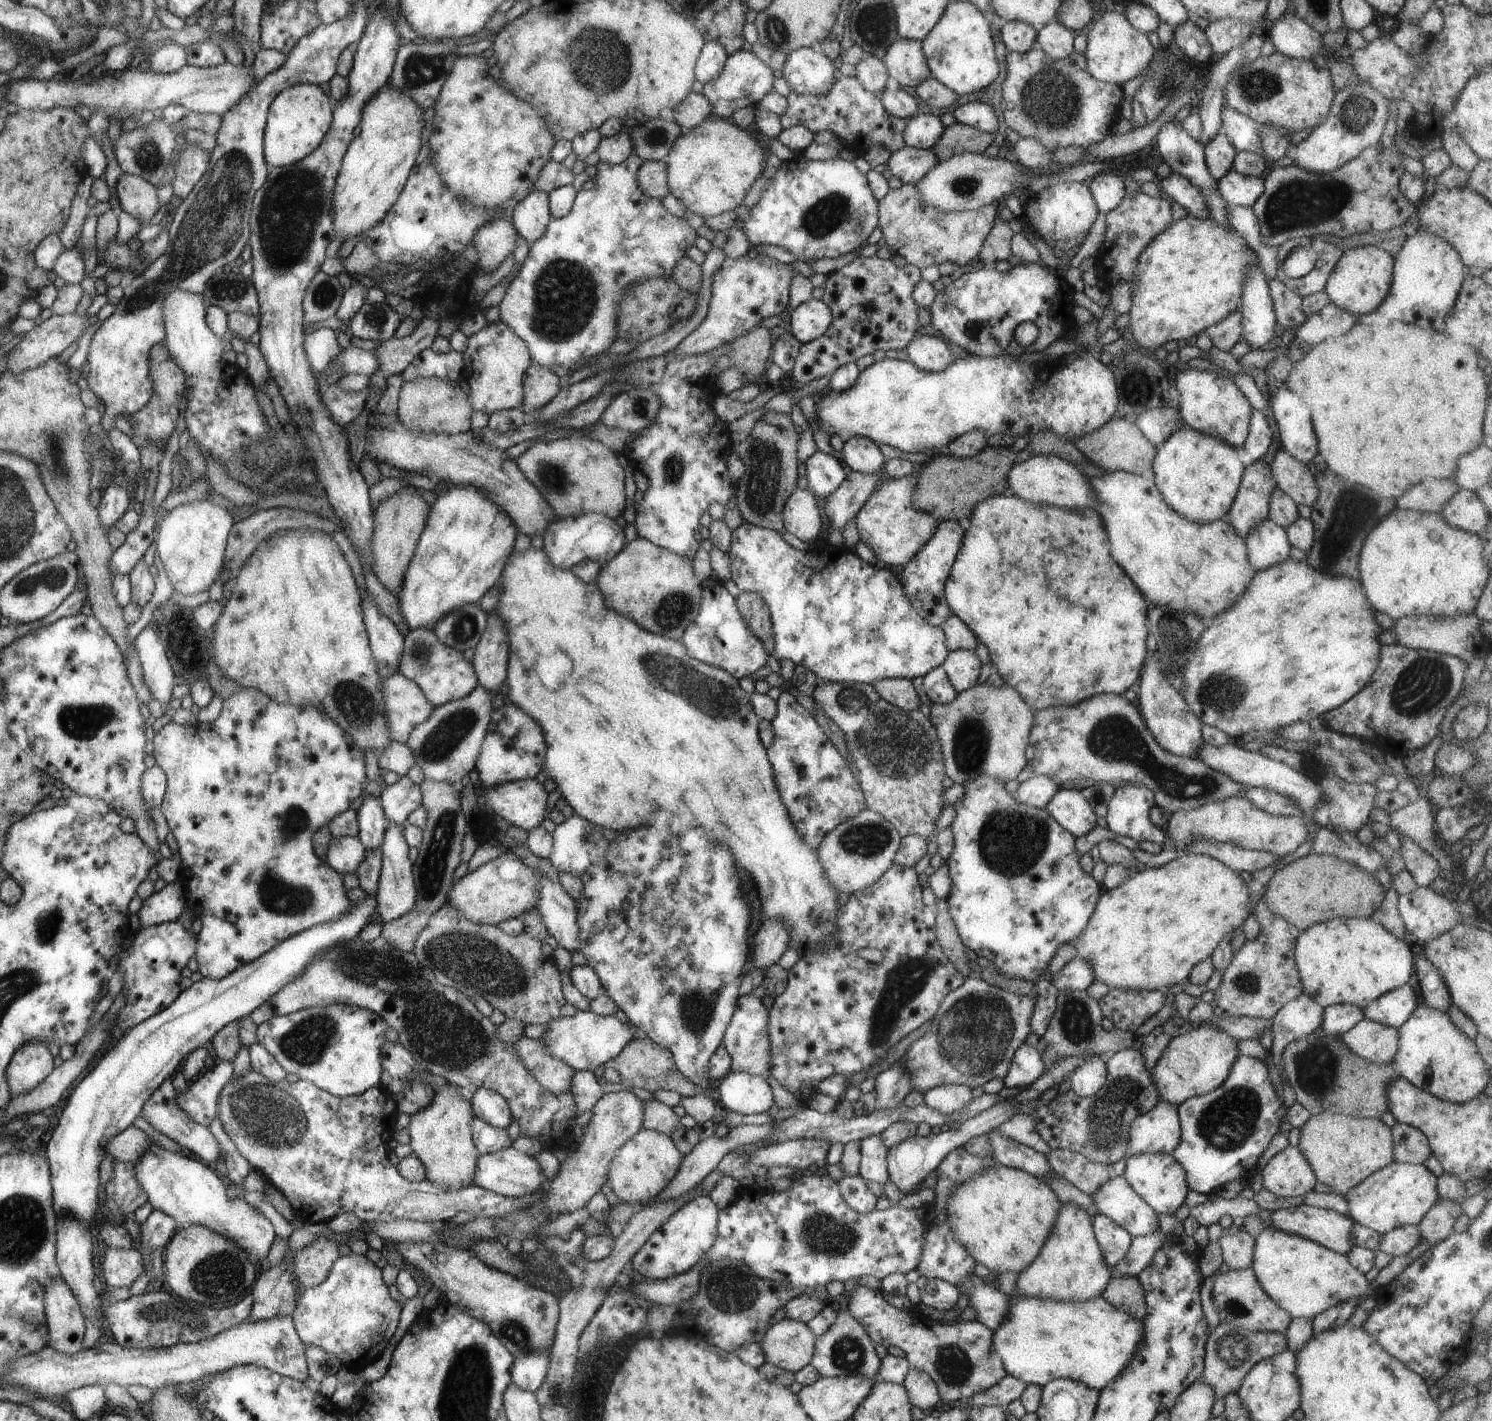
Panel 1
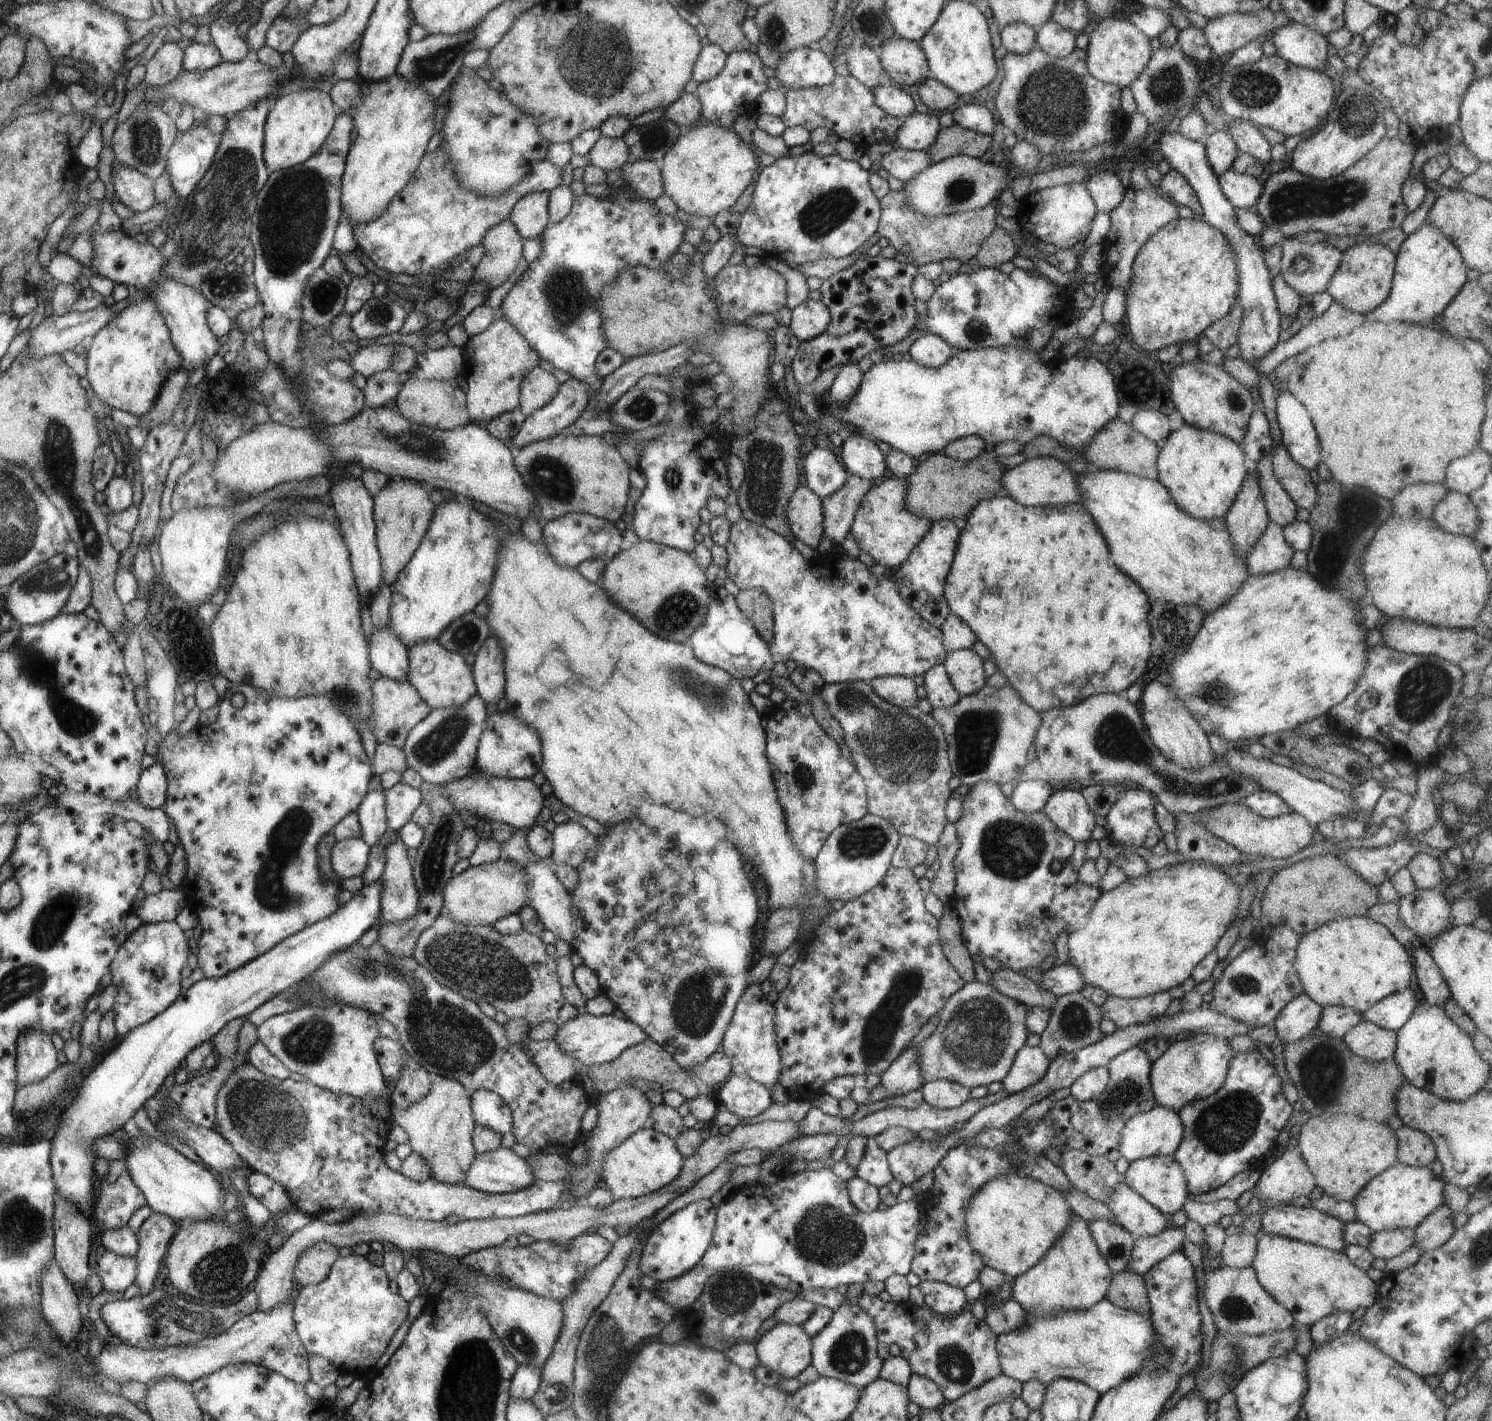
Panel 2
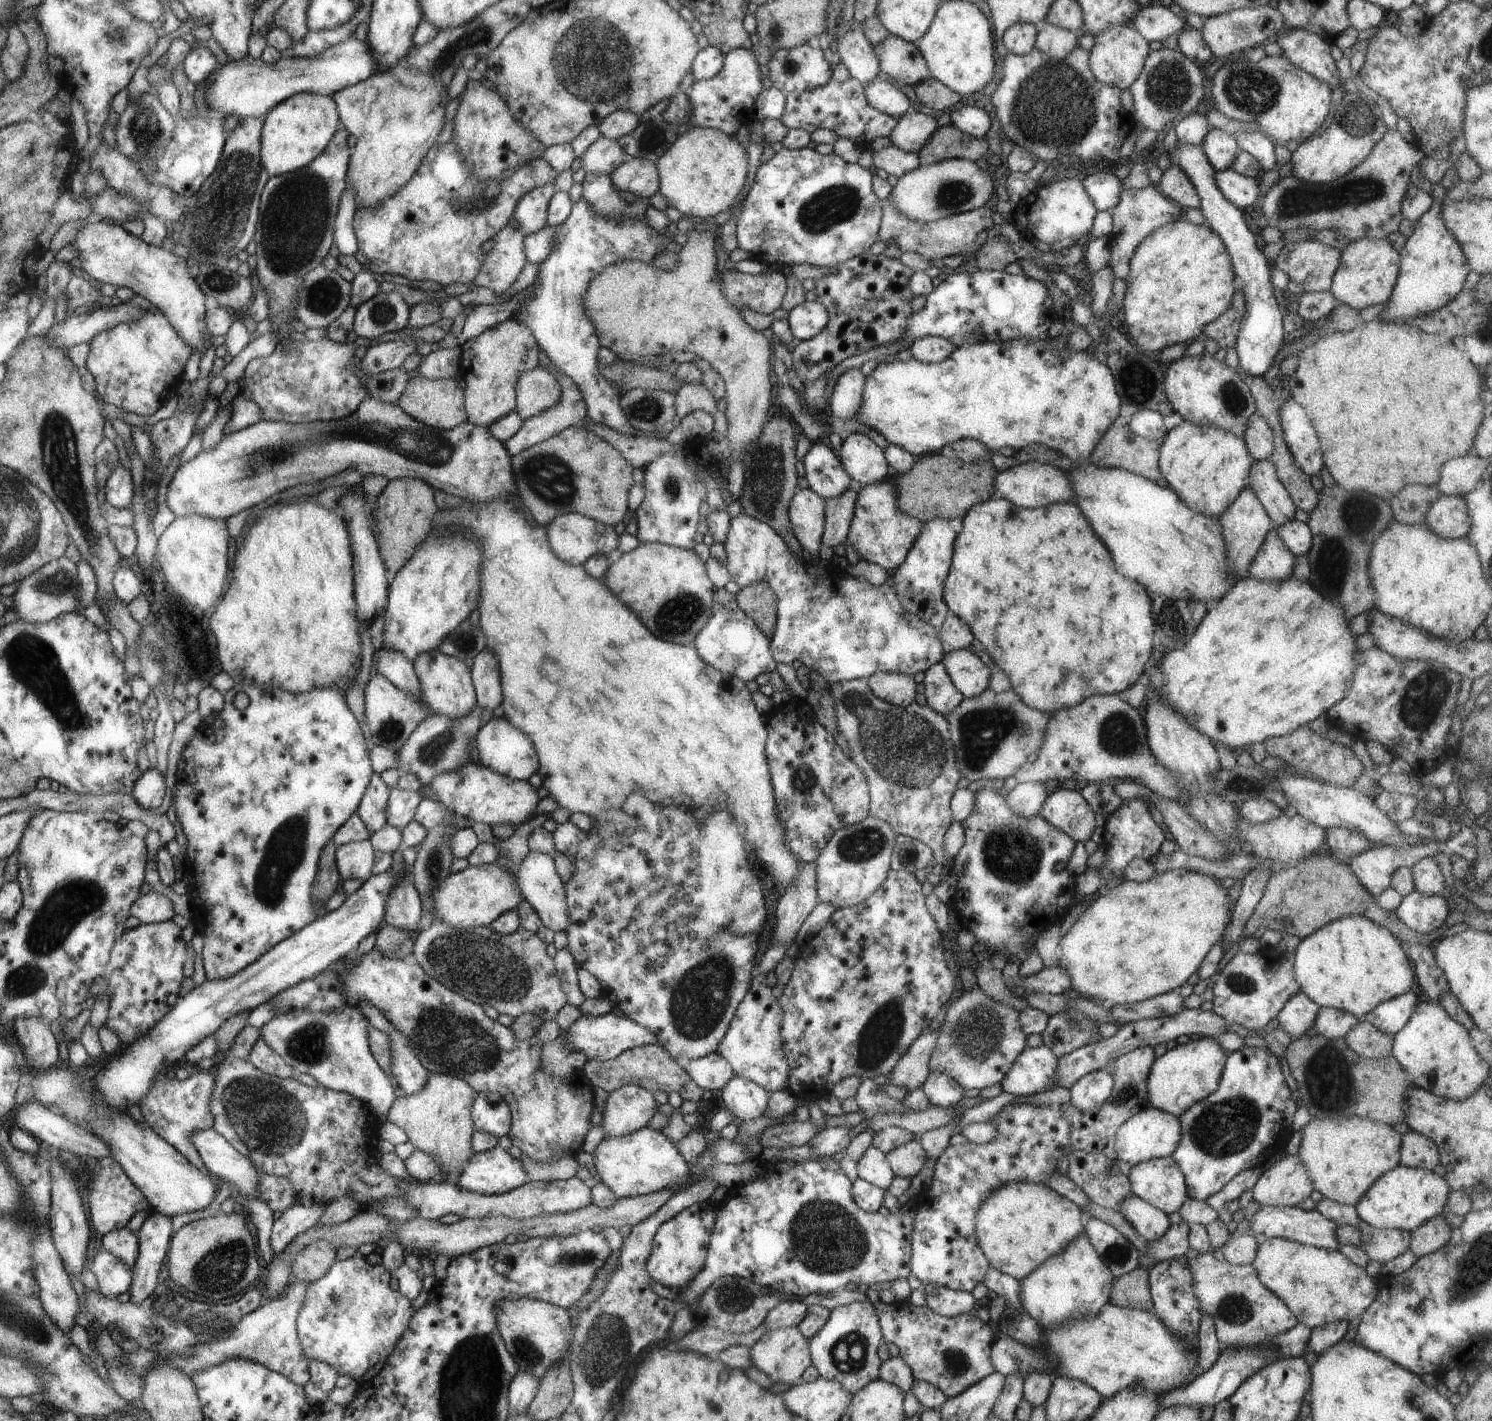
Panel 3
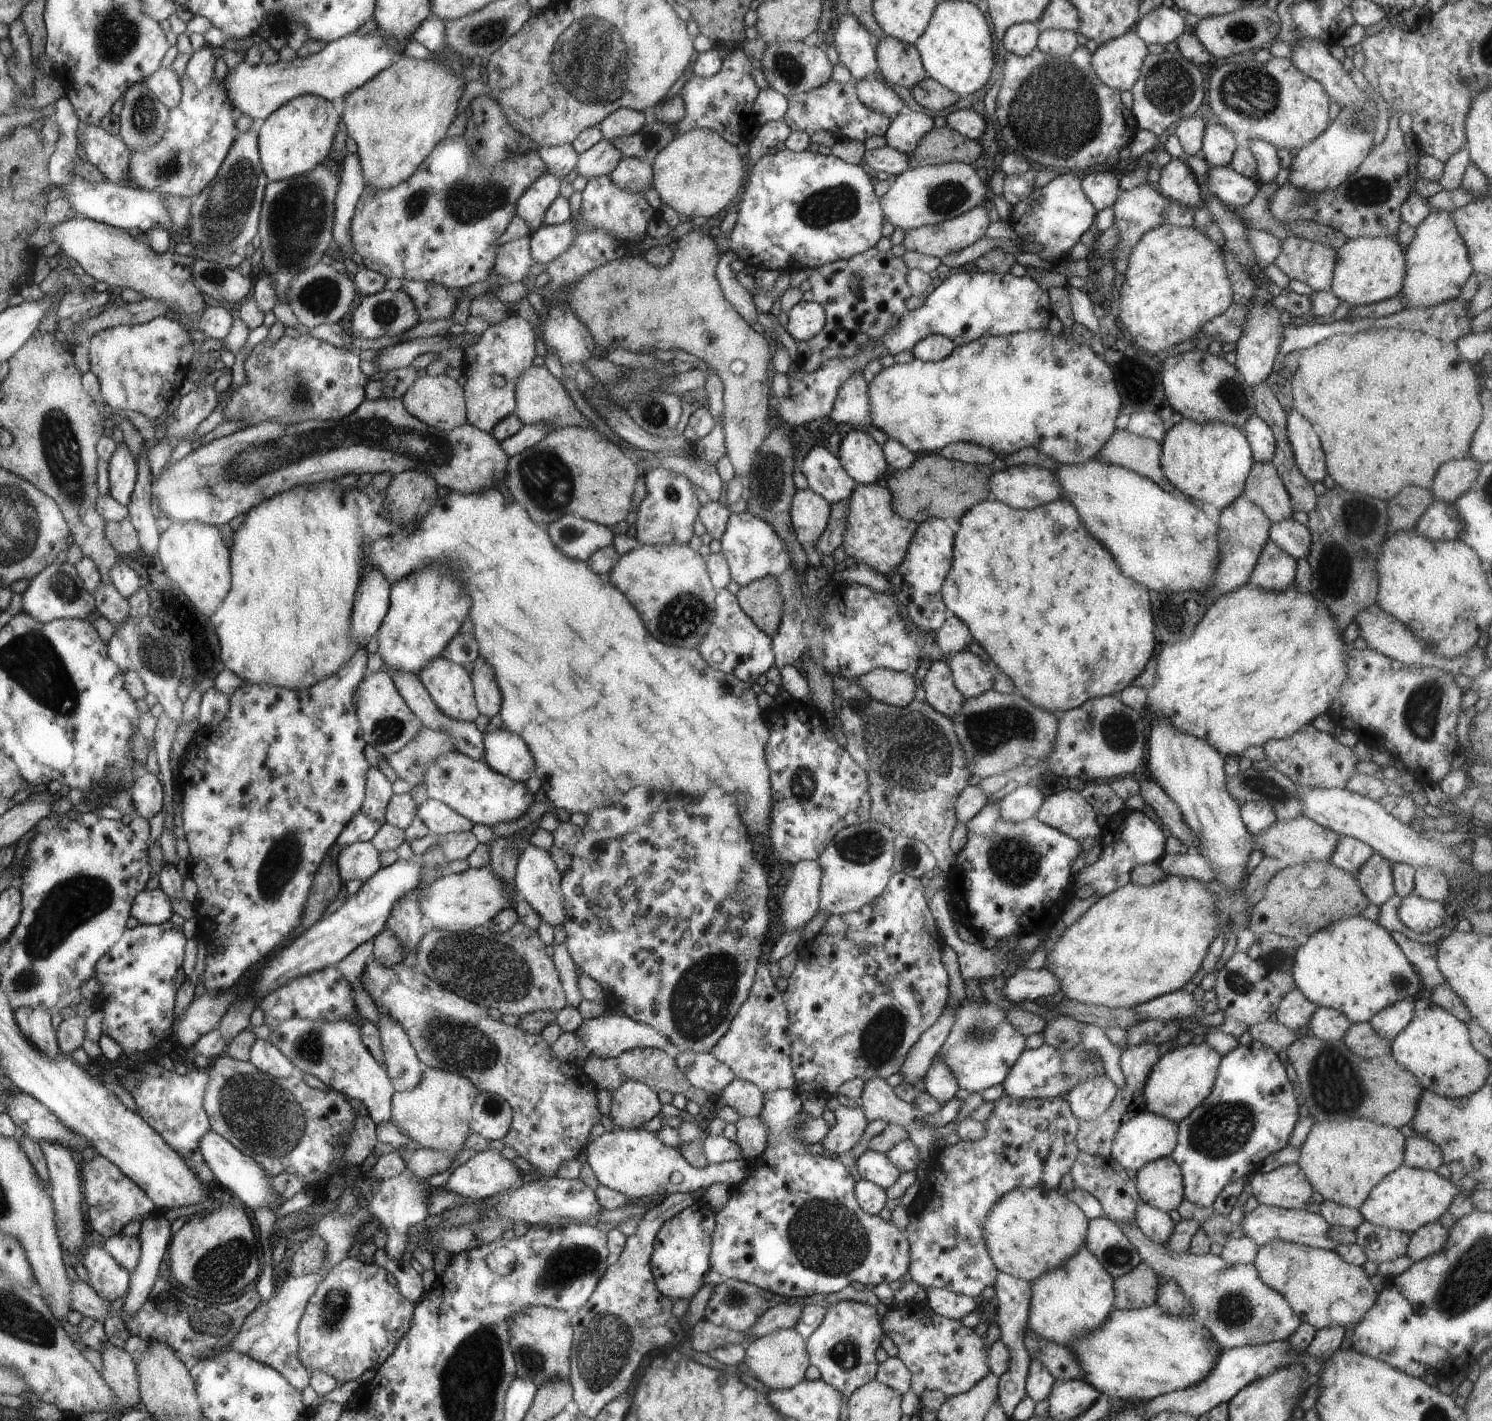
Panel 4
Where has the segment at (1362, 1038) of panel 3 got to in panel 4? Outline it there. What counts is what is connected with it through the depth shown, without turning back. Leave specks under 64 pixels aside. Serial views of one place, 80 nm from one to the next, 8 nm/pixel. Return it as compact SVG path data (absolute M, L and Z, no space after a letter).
M1369 1022L1353 1023L1342 1040L1345 1046L1360 1059L1391 1054L1392 1041L1378 1036Z

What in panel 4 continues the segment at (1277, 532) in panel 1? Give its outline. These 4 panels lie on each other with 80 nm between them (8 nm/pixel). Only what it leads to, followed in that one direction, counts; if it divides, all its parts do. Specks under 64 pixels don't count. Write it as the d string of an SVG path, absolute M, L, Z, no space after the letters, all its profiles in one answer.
M1269 539L1250 574L1249 584L1268 592L1286 592L1290 586L1295 586L1296 570L1297 561Z

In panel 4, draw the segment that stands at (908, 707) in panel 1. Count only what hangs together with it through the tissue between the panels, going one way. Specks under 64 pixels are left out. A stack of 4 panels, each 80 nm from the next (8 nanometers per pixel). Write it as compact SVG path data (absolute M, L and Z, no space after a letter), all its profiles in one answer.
M876 668L857 679L861 688L874 700L890 706L905 708L915 700L914 675Z

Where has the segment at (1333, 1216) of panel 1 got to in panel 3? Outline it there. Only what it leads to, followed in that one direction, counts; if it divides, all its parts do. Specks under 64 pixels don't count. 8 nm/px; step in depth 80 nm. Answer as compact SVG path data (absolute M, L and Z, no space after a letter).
M1264 1205L1262 1209L1253 1215L1249 1224L1249 1232L1254 1234L1259 1244L1269 1238L1281 1238L1296 1241L1303 1245L1338 1251L1342 1245L1337 1237L1338 1227L1336 1221L1328 1220L1317 1209L1307 1211L1306 1209L1301 1209L1299 1206L1275 1207L1272 1205Z

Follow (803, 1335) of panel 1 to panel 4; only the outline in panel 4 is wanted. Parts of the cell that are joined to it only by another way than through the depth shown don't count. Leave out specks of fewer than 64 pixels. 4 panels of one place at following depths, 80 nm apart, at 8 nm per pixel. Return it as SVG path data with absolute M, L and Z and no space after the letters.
M781 1329L762 1338L753 1339L745 1346L744 1363L750 1374L766 1387L774 1390L790 1390L805 1380L810 1366L805 1339L795 1329Z

